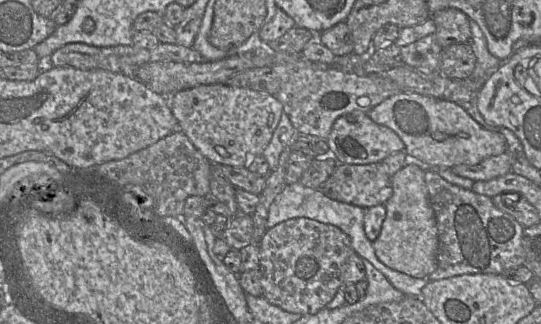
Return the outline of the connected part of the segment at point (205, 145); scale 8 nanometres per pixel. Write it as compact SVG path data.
M225 83L199 85L168 97L178 129L210 162L247 167L249 161L263 155L284 112L273 95Z

